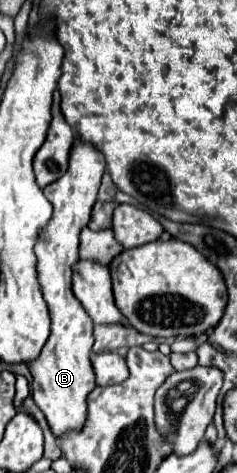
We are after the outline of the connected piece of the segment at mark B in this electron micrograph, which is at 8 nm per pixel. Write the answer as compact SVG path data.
M76 137L66 175L42 189L46 199L54 207L54 215L48 227L44 229L44 239L40 239L40 243L36 245L36 255L38 255L40 285L50 309L52 327L50 327L50 337L42 347L40 355L28 361L26 365L32 373L34 403L46 415L48 425L56 437L60 437L64 431L80 429L84 425L86 397L88 397L88 391L96 387L94 371L90 363L92 343L94 343L92 319L88 319L88 313L84 311L84 307L80 307L80 301L72 293L72 273L74 273L74 265L80 261L78 237L80 237L80 231L90 221L90 213L96 203L104 167L106 167L104 157L100 157L100 153L92 145L80 143Z

